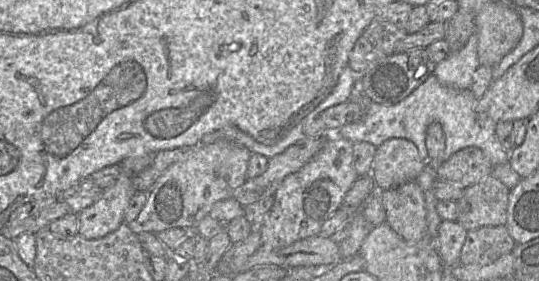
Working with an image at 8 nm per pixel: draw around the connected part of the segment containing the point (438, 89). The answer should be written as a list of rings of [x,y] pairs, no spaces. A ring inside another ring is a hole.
[[[474,32],[461,50],[450,53],[445,59],[437,63],[432,75],[406,98],[395,104],[379,104],[365,96],[351,98],[348,101],[356,101],[364,105],[365,118],[357,123],[344,125],[334,133],[335,136],[347,139],[352,143],[365,141],[377,148],[391,138],[404,138],[416,145],[421,159],[425,162],[424,169],[416,181],[424,192],[428,236],[433,242],[442,221],[436,211],[438,199],[432,192],[432,184],[436,179],[438,166],[455,152],[469,146],[480,148],[489,158],[492,166],[509,162],[509,152],[503,148],[496,136],[497,123],[489,116],[484,124],[478,123],[478,114],[476,114],[478,99],[470,89],[473,74],[479,66],[477,50],[478,35]],[[433,122],[440,123],[443,128],[445,149],[441,158],[428,160],[426,130]]]

